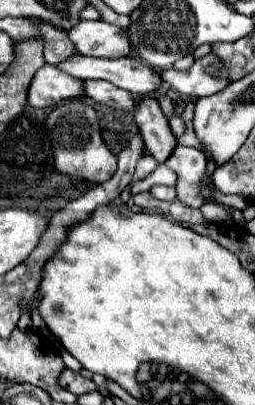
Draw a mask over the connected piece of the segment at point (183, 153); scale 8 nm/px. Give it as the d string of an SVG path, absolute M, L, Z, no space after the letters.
M176 145L176 149L166 159L166 167L176 171L178 175L177 198L190 207L200 207L204 203L204 199L198 193L200 189L198 181L206 181L204 175L206 163L208 161L200 149L184 147L184 145Z

